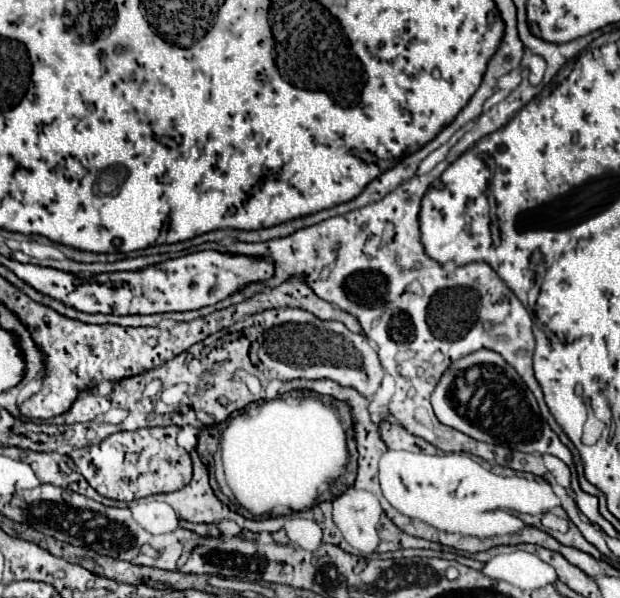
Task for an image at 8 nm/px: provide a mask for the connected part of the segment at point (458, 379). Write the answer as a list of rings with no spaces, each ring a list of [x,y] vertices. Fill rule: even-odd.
[[[479,349],[449,367],[431,397],[437,419],[477,441],[517,449],[523,453],[549,453],[563,463],[573,465],[571,451],[551,431],[539,413],[533,393],[527,389],[517,371],[495,351]]]

